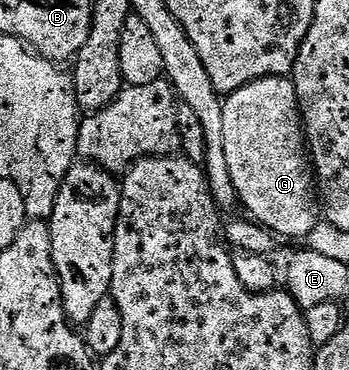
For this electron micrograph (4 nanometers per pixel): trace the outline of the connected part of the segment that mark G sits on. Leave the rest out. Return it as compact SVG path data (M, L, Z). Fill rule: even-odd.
M291 77L259 78L257 82L246 84L227 95L222 121L222 132L226 136L226 164L230 164L230 177L234 180L239 205L244 205L255 221L281 239L307 239L318 221L318 187L314 181L304 123L300 120L300 105Z

